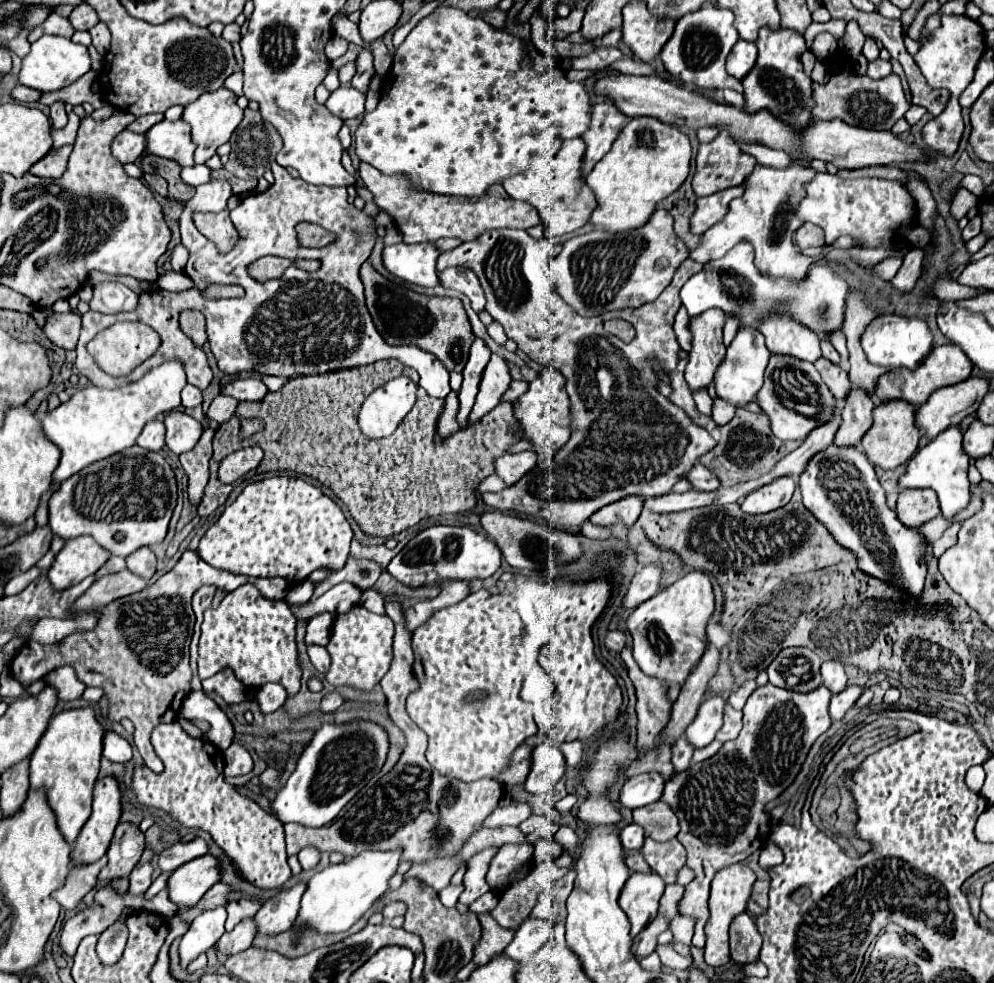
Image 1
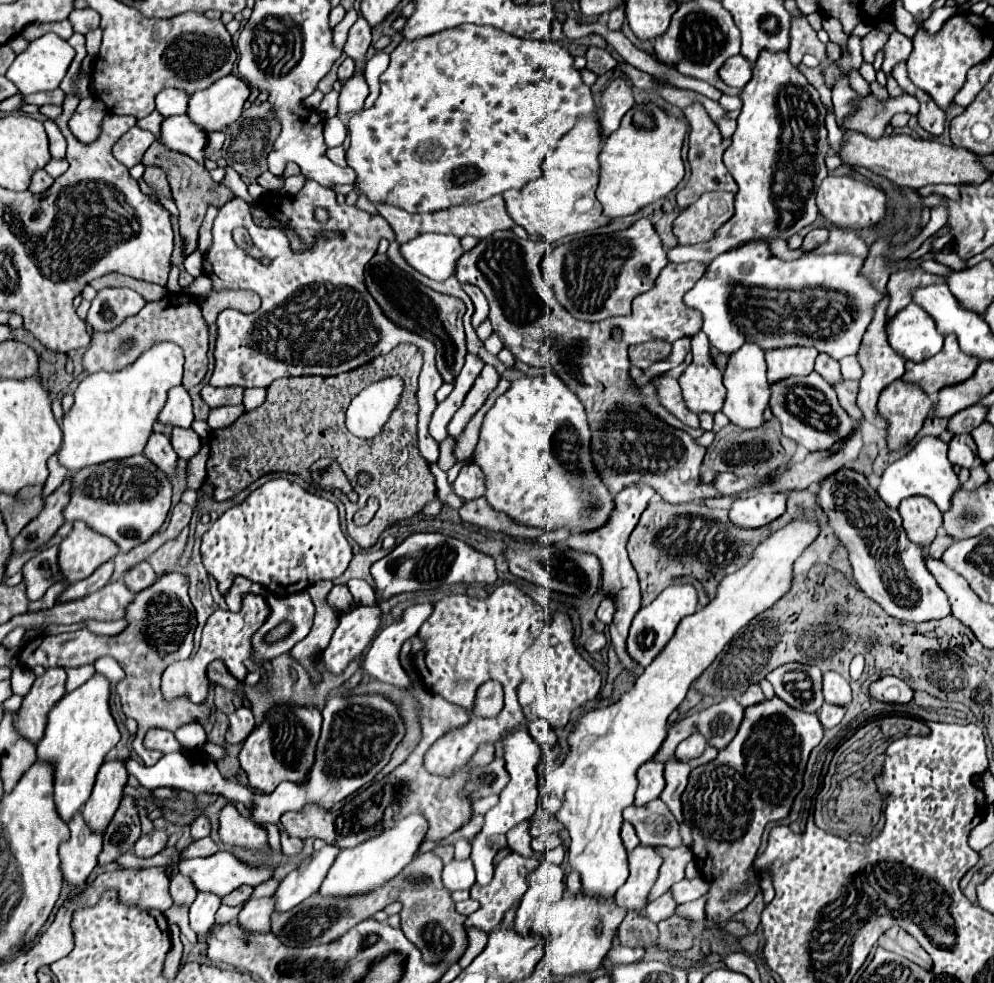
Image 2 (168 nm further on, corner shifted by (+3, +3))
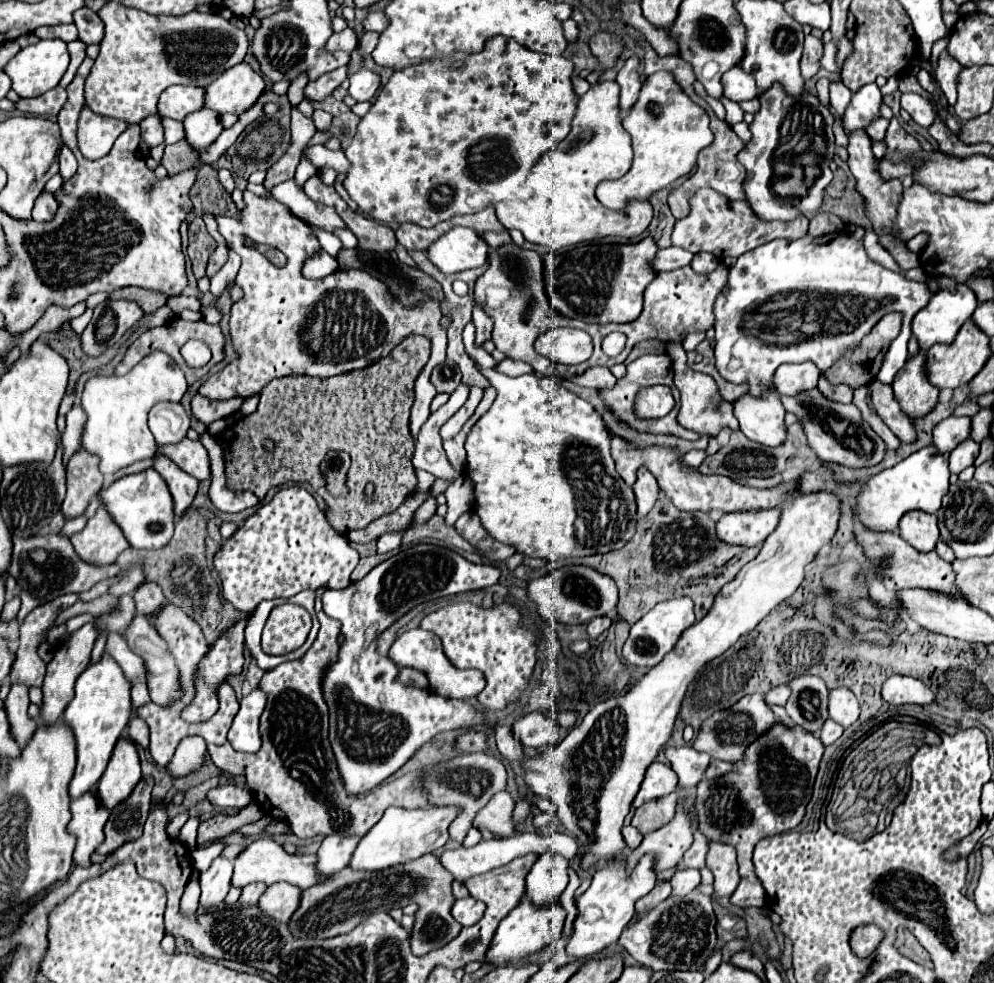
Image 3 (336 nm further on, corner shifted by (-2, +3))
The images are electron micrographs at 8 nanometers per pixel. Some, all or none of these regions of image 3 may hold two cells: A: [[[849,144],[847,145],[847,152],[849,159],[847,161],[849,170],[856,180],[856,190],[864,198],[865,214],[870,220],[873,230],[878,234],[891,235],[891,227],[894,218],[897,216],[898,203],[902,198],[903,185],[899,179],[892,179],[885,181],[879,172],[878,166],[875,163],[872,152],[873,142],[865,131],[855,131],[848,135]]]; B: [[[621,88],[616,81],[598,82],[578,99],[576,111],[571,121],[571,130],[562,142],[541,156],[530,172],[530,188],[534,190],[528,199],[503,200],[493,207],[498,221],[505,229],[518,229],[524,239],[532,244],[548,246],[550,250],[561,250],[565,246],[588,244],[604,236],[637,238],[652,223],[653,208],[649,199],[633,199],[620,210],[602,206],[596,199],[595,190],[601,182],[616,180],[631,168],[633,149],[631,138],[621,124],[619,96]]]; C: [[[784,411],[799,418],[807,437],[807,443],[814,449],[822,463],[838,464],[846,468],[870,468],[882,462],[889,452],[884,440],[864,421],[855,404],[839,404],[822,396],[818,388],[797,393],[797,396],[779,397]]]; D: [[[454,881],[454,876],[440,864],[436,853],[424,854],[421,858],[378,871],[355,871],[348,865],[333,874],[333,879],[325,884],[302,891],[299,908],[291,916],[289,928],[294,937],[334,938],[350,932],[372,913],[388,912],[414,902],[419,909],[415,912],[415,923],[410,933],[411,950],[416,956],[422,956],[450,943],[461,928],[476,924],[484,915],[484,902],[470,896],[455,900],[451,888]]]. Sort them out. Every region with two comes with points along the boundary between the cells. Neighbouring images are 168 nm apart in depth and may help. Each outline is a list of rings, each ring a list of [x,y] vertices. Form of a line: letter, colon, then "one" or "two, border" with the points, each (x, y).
A: one
B: one
C: one
D: two, border (455, 900), (450, 913), (462, 927)

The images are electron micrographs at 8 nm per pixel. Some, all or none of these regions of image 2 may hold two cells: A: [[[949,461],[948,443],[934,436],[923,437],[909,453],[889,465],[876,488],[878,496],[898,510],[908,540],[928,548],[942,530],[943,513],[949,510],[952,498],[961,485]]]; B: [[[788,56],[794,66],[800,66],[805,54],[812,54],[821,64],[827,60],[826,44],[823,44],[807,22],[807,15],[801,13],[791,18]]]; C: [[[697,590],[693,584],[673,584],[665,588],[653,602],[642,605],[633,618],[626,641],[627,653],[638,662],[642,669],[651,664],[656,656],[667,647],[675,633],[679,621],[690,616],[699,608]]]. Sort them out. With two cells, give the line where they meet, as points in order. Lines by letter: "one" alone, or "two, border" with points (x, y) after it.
A: two, border (897, 509), (905, 498), (917, 494), (929, 498), (942, 513)
B: one
C: one

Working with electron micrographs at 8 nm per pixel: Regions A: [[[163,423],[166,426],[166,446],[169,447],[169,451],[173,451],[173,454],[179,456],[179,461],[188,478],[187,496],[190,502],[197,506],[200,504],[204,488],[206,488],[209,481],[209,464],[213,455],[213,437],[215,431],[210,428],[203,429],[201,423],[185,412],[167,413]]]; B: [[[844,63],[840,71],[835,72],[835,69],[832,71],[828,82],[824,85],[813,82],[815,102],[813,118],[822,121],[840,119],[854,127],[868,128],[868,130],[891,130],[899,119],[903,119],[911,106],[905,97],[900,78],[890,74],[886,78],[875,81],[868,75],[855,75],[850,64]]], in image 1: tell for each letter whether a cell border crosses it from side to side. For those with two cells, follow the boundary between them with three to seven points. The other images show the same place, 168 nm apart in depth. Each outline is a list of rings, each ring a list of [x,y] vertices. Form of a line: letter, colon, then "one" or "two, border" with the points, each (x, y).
A: two, border (203, 429), (195, 445), (190, 450), (178, 455)
B: one

